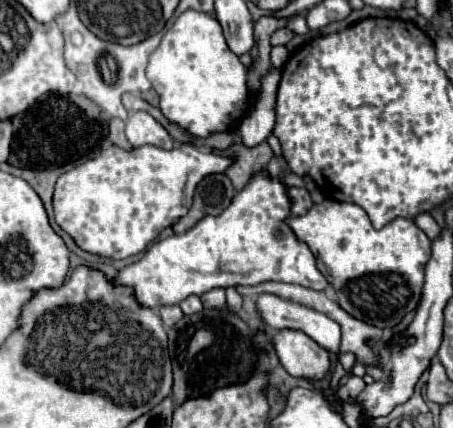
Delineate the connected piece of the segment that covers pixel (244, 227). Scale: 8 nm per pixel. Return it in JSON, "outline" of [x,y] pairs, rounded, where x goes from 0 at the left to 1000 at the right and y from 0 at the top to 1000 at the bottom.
{"outline":[[[589,397],[567,402],[554,411],[550,430],[514,458],[510,477],[483,505],[453,505],[408,547],[382,547],[364,561],[342,565],[307,612],[276,621],[254,650],[254,659],[294,668],[302,701],[329,720],[395,710],[422,687],[444,692],[470,673],[554,668],[589,654],[642,659],[687,678],[726,673],[726,659],[695,621],[695,598],[687,593],[682,575],[656,561],[651,542],[629,523],[629,509],[638,509],[638,500],[642,500],[642,467],[634,453],[634,435],[616,416],[594,411]]]}

